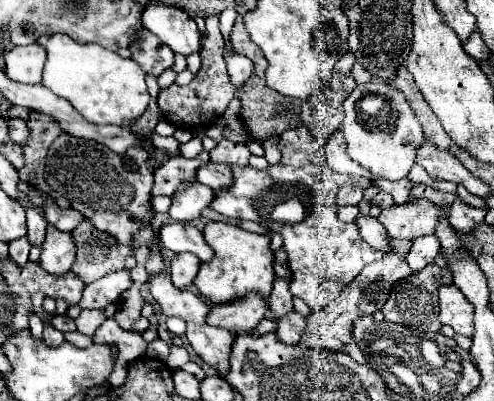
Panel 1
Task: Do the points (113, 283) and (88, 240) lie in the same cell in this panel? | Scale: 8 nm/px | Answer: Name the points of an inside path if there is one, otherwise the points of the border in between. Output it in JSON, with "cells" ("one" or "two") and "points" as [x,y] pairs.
{"cells":"two","points":[[85,285],[95,282],[96,280],[100,280],[100,278],[103,278],[104,276],[111,274],[112,272],[117,272],[124,269]]}

